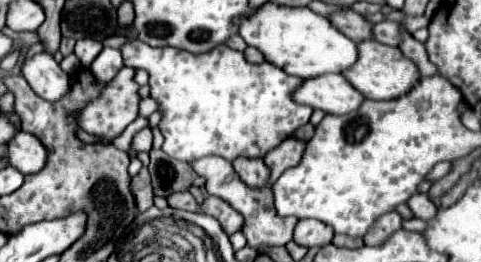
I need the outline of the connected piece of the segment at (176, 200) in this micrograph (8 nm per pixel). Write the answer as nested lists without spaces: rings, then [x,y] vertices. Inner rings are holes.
[[[177,191],[173,195],[169,195],[167,203],[173,209],[185,209],[185,211],[201,211],[201,207],[197,205],[197,201],[193,199],[193,195],[189,191]]]

